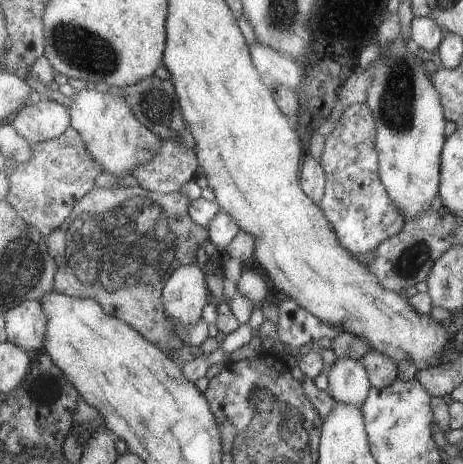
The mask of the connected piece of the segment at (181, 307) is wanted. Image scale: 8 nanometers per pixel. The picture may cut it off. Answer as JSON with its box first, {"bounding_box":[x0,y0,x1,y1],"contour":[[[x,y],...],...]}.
{"bounding_box":[163,264,211,324],"contour":[[[199,264],[181,265],[164,287],[163,302],[168,318],[183,324],[197,324],[203,318],[211,294]]]}

